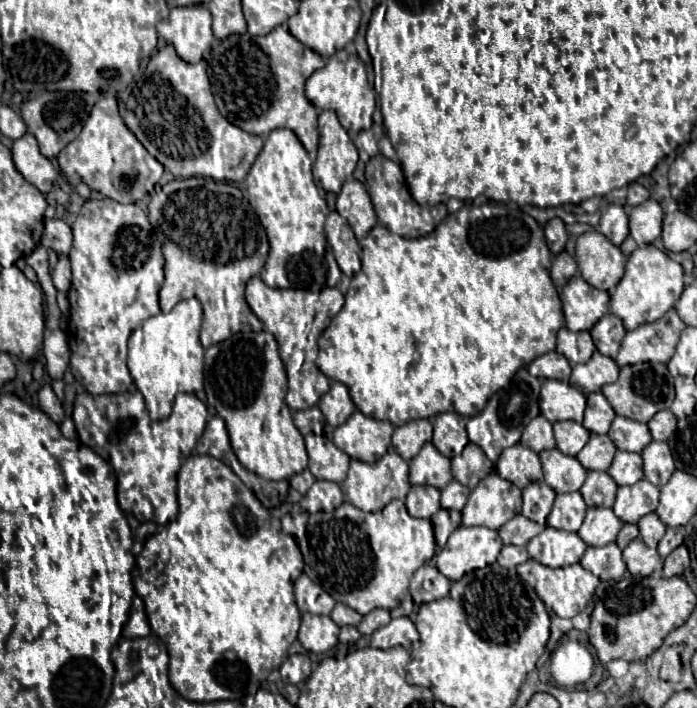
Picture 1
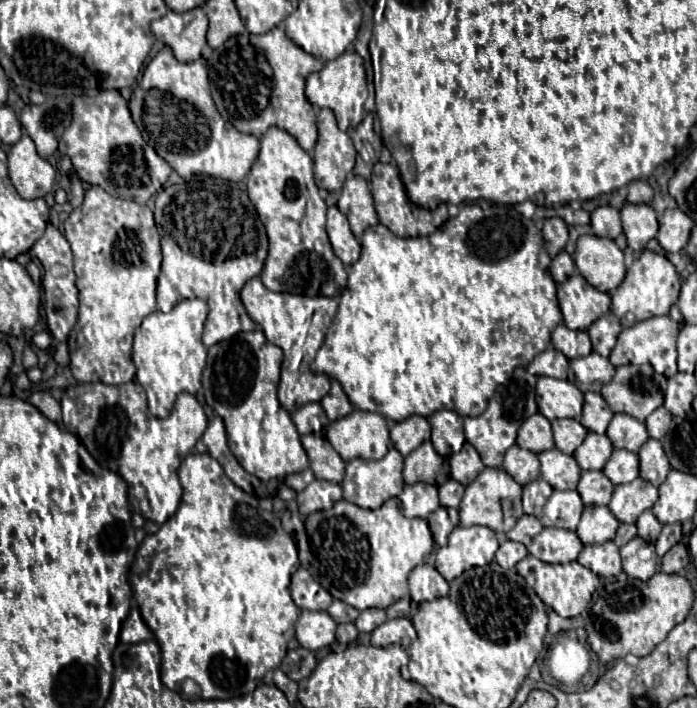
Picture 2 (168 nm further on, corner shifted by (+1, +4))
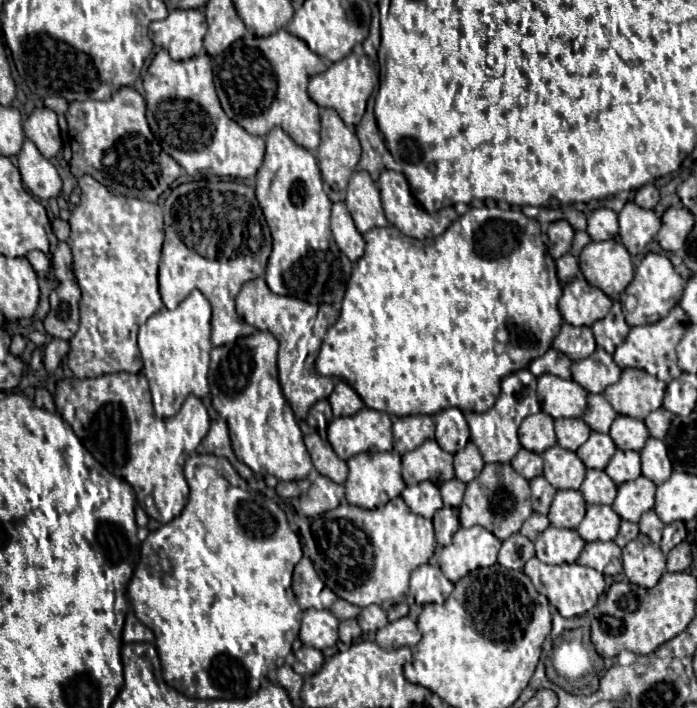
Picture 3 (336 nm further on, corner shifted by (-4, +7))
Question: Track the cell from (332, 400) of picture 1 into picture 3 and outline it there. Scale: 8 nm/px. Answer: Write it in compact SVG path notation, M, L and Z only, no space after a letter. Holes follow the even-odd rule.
M342 380L336 382L336 388L334 392L330 394L330 404L332 404L332 410L334 410L334 416L352 416L356 414L358 410L364 408L364 402L360 400L360 396L356 396L356 392Z

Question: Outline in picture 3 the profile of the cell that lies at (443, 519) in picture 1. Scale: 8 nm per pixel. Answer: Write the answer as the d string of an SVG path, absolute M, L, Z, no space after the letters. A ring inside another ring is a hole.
M440 508L434 514L434 532L438 544L448 546L458 528L460 528L458 508Z

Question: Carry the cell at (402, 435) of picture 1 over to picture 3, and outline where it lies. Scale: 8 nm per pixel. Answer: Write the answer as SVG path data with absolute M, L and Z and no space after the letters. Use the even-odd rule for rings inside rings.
M430 416L394 418L394 450L400 454L418 448L428 438L434 438L434 422Z

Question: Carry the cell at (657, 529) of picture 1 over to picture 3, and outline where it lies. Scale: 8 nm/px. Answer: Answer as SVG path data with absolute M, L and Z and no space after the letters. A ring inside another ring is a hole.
M654 510L644 512L644 516L640 518L638 526L640 526L640 532L642 532L642 534L646 534L650 540L656 540L656 544L660 542L664 524L662 524L662 520L656 516L656 512L654 512Z

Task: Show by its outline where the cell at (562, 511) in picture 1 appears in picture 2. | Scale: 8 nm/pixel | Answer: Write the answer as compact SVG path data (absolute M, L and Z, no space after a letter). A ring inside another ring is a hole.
M555 489L551 499L547 499L547 503L545 503L541 523L545 527L563 527L563 529L573 531L581 519L583 507L585 505L577 491Z

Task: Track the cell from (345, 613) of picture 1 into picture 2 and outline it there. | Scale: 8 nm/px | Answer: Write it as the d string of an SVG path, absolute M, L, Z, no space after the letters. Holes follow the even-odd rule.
M335 599L331 603L331 607L327 609L327 613L335 619L335 623L347 623L347 621L355 621L359 617L359 611L339 599Z

